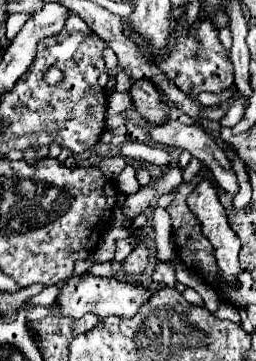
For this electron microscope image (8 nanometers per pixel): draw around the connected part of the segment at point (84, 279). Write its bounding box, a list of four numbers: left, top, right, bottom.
[57,274,151,318]

